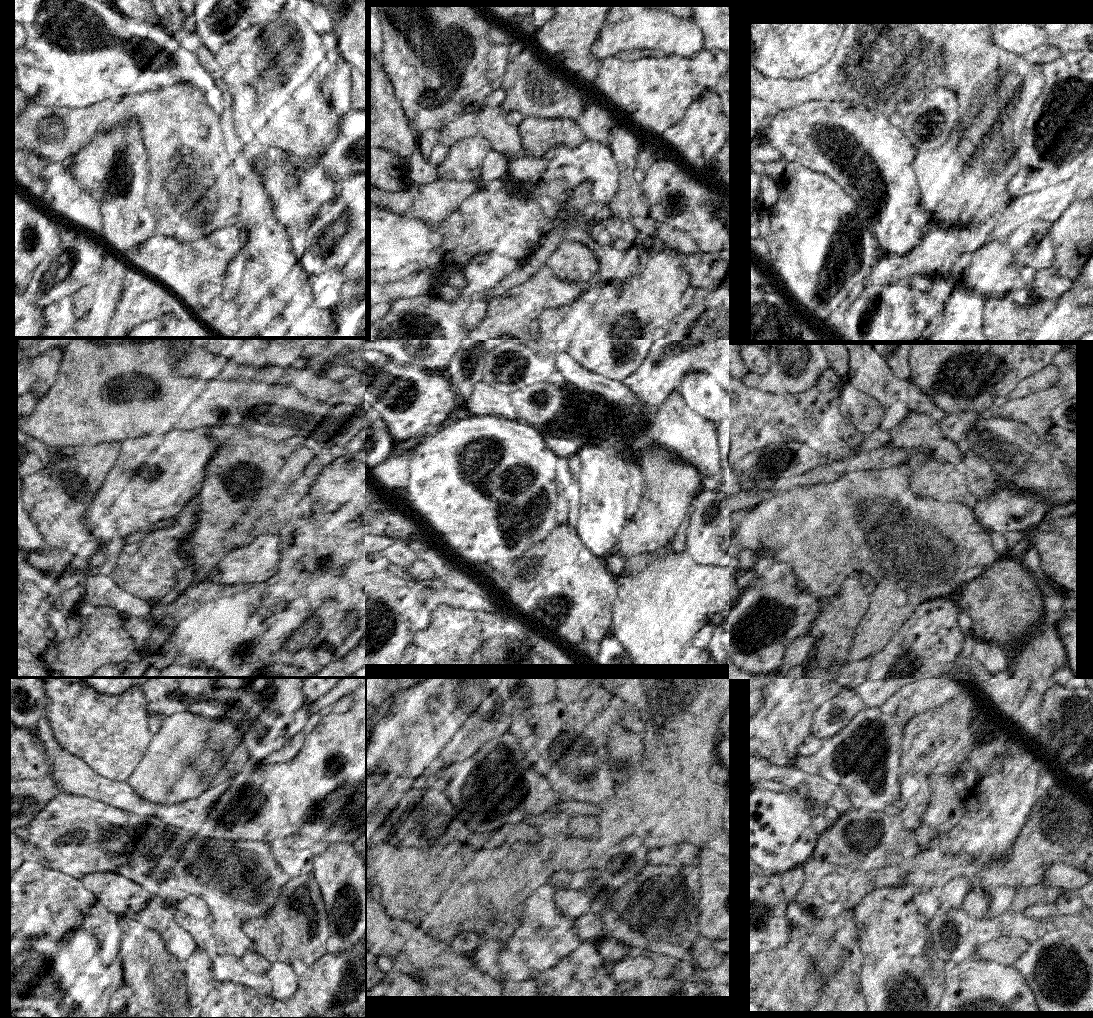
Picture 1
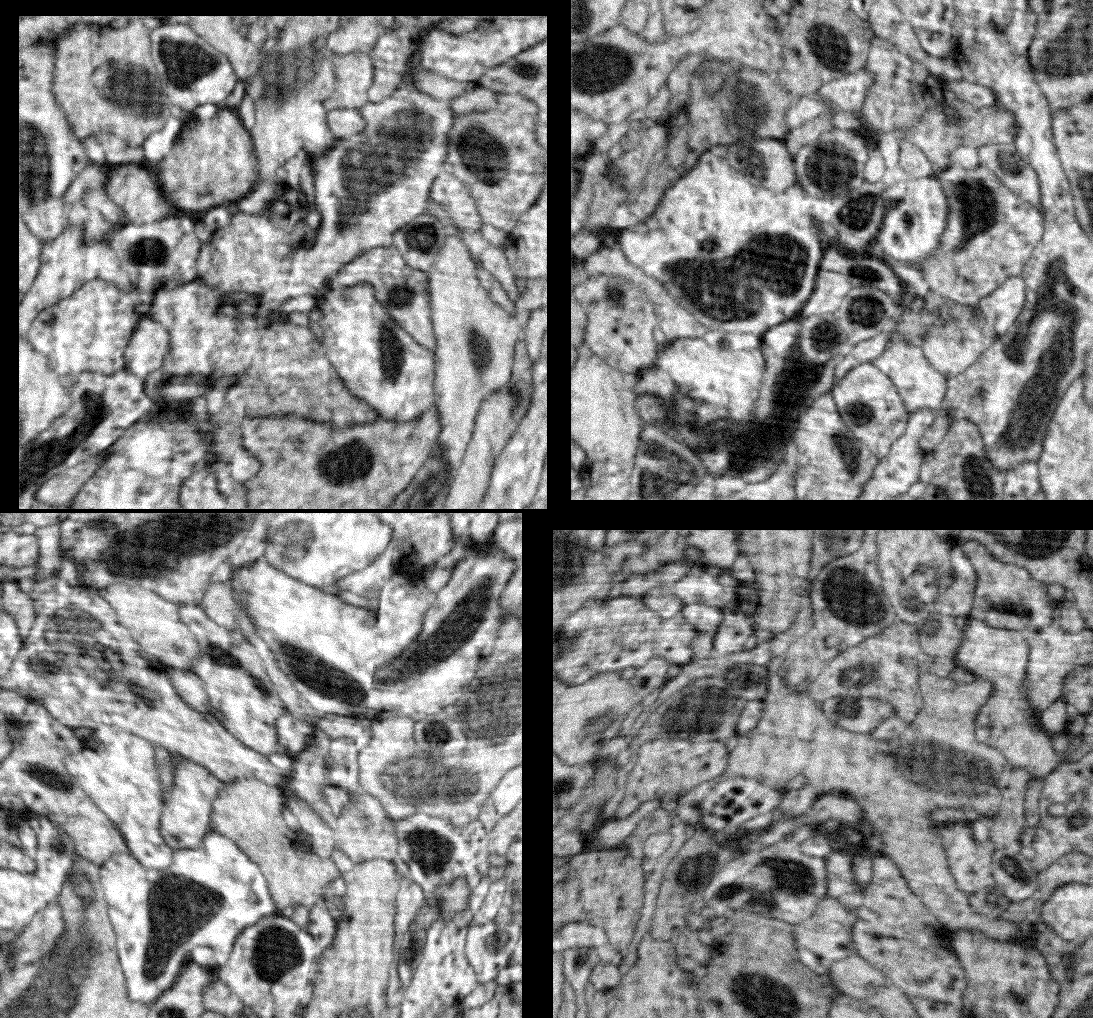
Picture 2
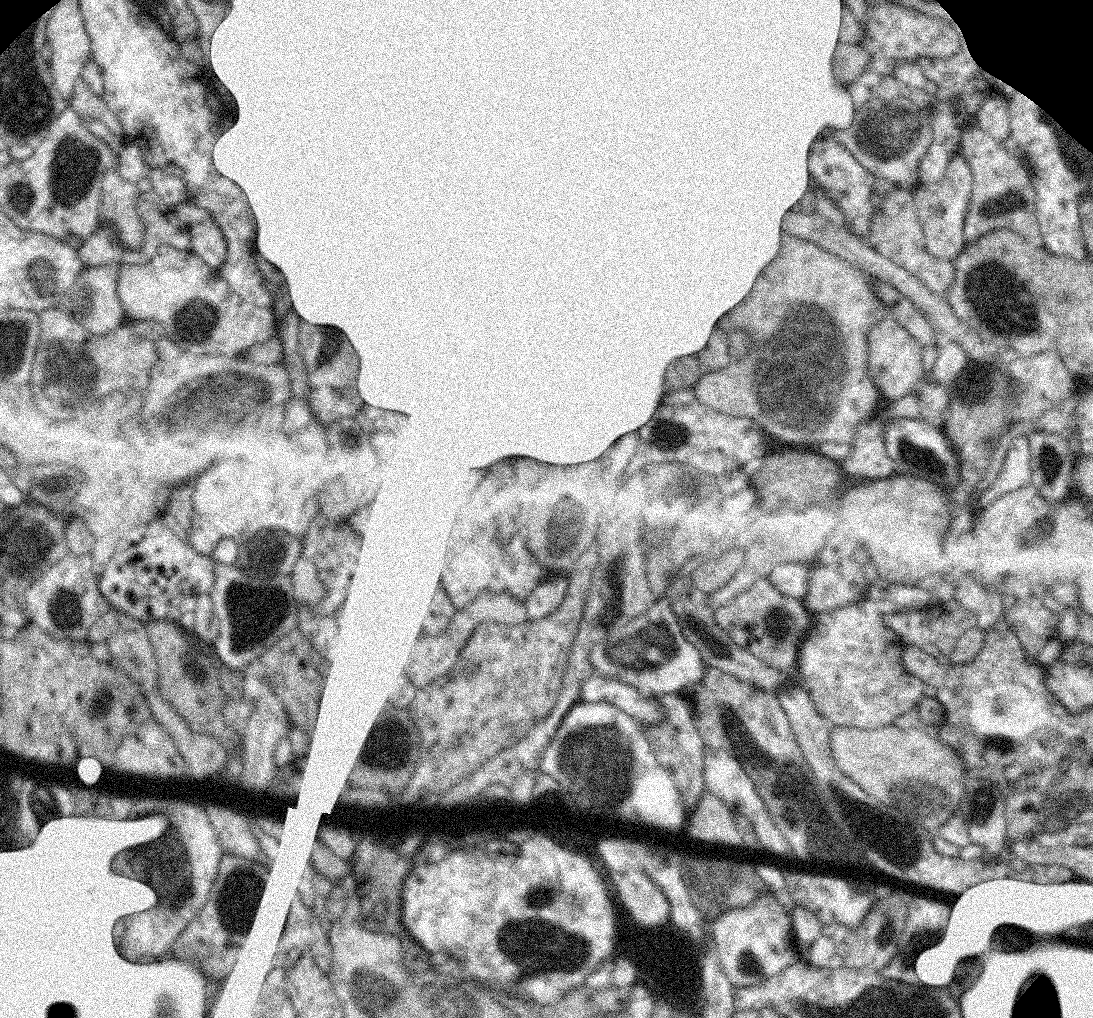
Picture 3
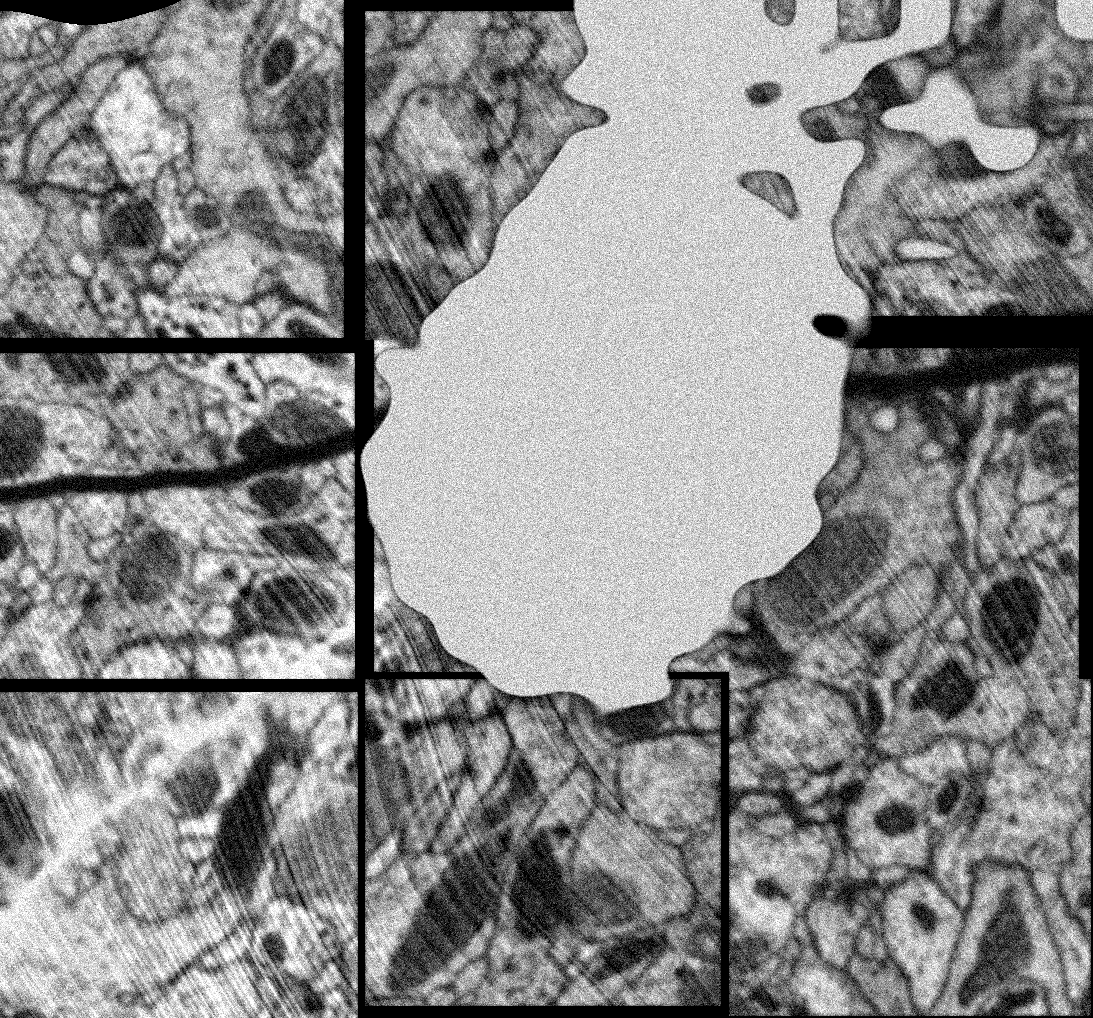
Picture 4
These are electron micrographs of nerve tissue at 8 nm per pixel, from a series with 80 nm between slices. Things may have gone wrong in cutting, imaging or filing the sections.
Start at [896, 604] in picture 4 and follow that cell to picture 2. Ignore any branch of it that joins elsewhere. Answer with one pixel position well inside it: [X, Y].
[353, 74]

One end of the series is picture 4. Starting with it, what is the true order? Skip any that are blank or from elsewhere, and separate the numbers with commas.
4, 3, 1, 2

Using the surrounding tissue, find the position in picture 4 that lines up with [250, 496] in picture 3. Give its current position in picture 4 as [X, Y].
[337, 383]

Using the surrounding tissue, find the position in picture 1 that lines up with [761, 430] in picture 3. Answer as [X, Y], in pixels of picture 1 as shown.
[944, 600]

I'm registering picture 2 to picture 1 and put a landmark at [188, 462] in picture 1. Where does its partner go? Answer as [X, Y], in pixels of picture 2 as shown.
[393, 418]

